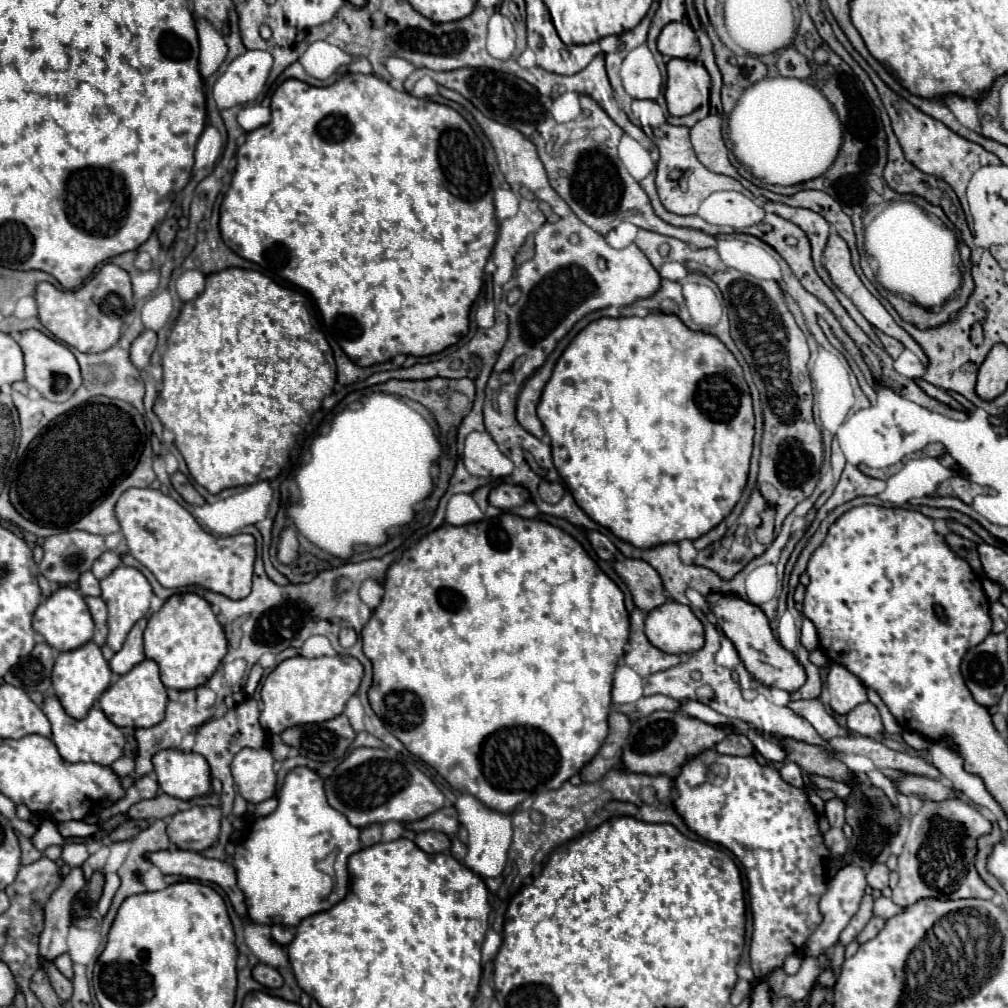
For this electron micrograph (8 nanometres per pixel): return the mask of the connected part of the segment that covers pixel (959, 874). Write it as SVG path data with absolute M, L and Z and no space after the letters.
M948 799L948 801L928 801L910 821L910 833L904 843L904 851L898 857L898 875L900 881L892 891L892 901L900 907L916 903L920 897L940 897L940 899L960 899L960 897L978 897L978 899L992 899L994 889L978 875L976 871L976 853L978 853L978 839L992 831L992 823L980 815L974 807L970 807L962 799Z

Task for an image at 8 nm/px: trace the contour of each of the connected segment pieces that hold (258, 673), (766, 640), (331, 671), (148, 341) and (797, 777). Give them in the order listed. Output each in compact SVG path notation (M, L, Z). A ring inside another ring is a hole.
M259 664L253 666L244 686L246 696L252 696L254 694L258 684L260 683L263 672L264 670Z
M708 593L706 597L706 605L708 611L718 619L720 629L724 631L724 635L734 643L734 647L738 649L738 655L742 659L742 663L746 665L746 669L764 685L768 687L780 687L788 693L800 689L806 681L806 671L804 667L798 663L798 659L786 649L782 647L782 643L772 635L768 617L764 615L764 611L750 603L744 601L740 595L736 593Z
M334 655L334 657L292 657L282 661L264 681L262 685L262 701L264 711L260 713L260 725L278 735L290 727L306 725L306 723L320 723L332 717L338 717L348 699L356 693L360 679L362 679L362 665L356 657L350 655Z
M144 331L130 349L130 361L134 363L134 367L144 369L150 363L150 355L156 347L156 333L154 331Z
M786 761L780 769L780 775L784 781L788 781L790 785L796 785L796 787L804 787L804 779L802 779L802 769L796 765L796 763L790 763Z

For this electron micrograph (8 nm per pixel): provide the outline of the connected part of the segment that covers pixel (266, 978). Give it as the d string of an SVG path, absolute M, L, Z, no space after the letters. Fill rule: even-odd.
M258 963L258 965L252 969L252 975L254 975L254 979L256 979L260 985L270 987L270 989L282 987L282 983L284 983L282 975L280 975L276 969L272 969L272 967L264 965L264 963Z

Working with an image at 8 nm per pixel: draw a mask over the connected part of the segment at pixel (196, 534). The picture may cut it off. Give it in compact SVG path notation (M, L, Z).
M150 487L126 489L114 511L128 551L154 573L162 587L176 589L184 585L202 585L232 599L242 599L250 593L256 557L252 535L210 535L200 529L194 517L180 503Z

